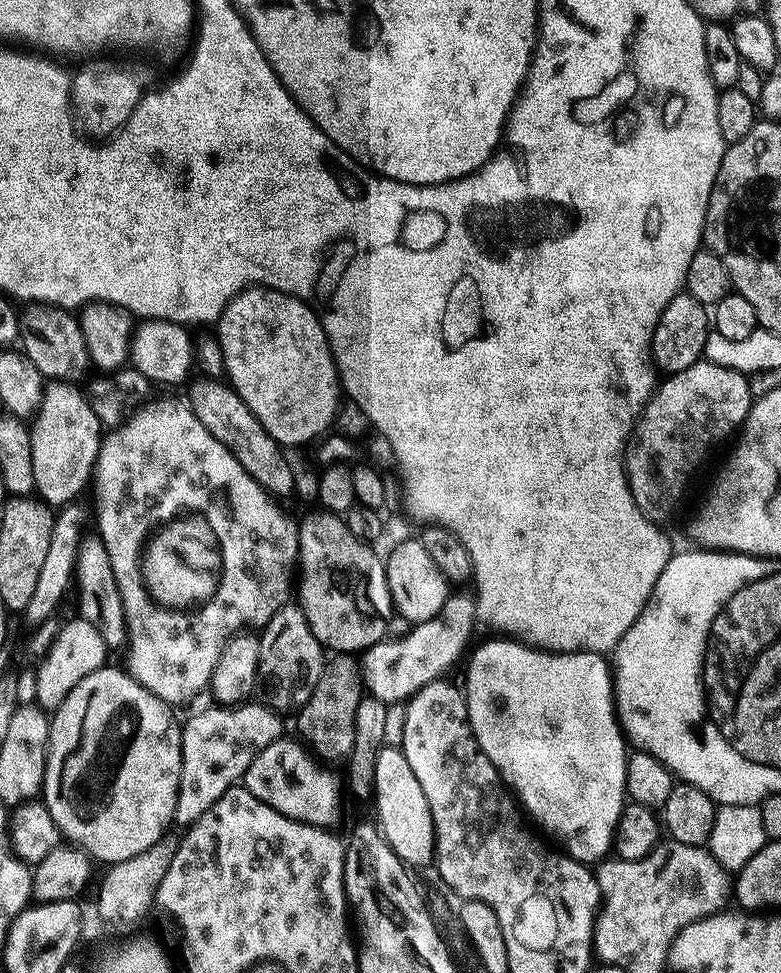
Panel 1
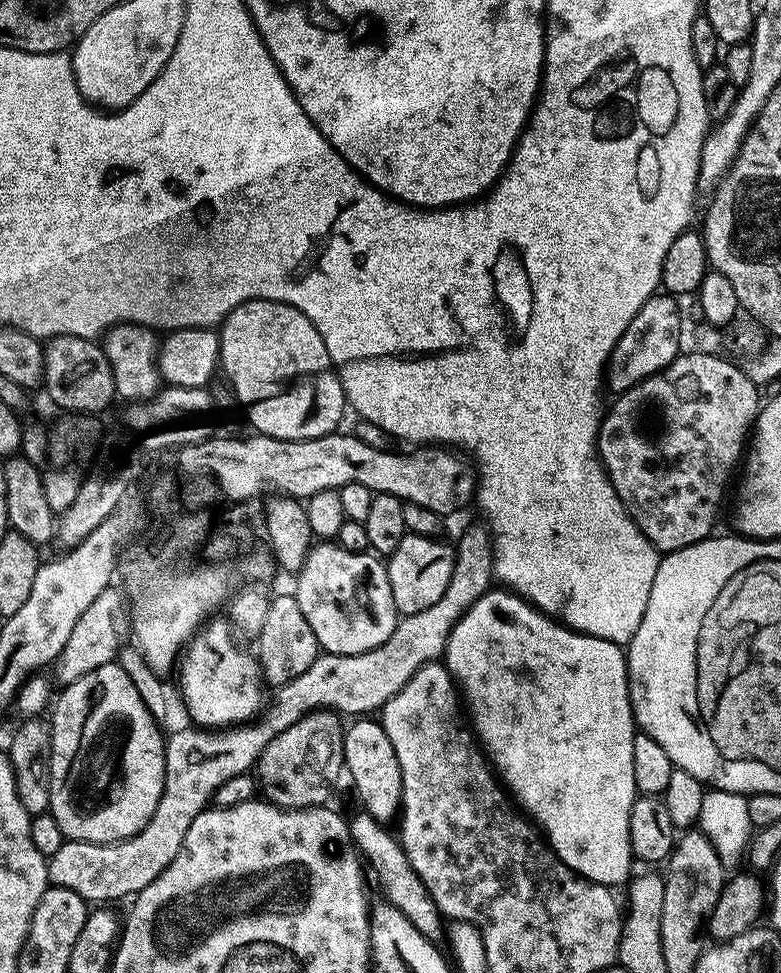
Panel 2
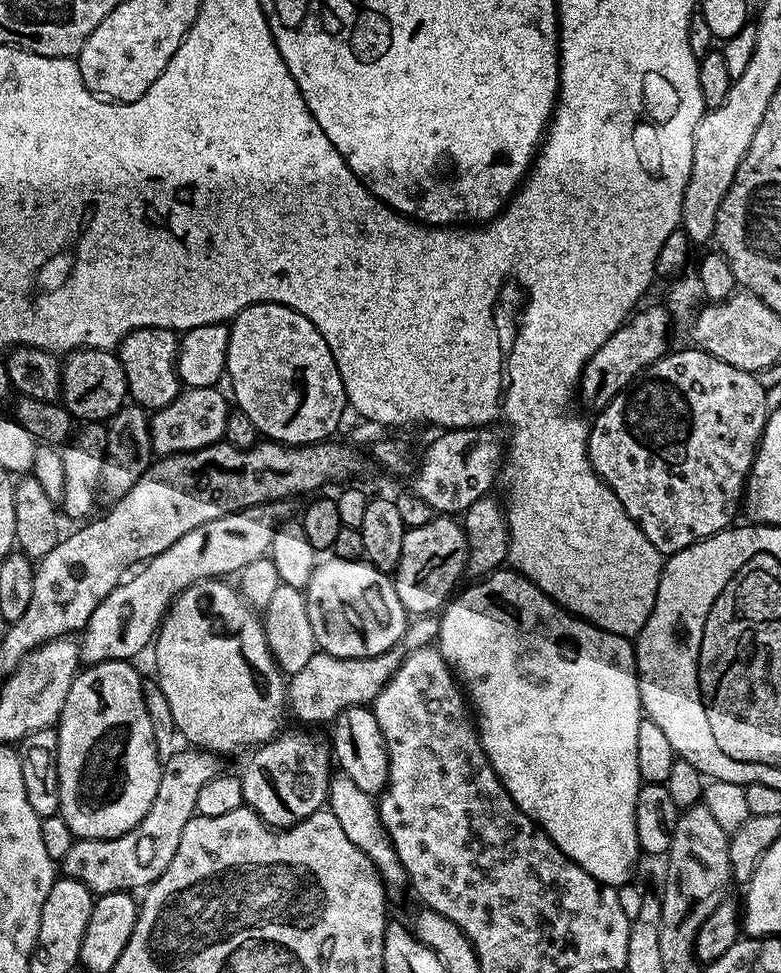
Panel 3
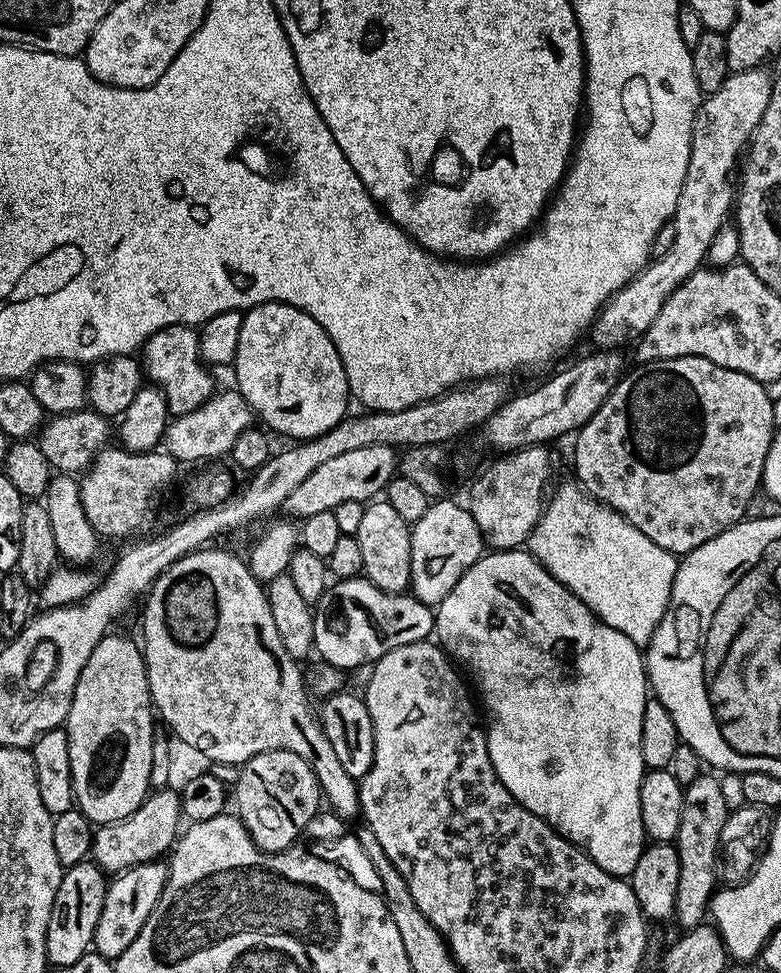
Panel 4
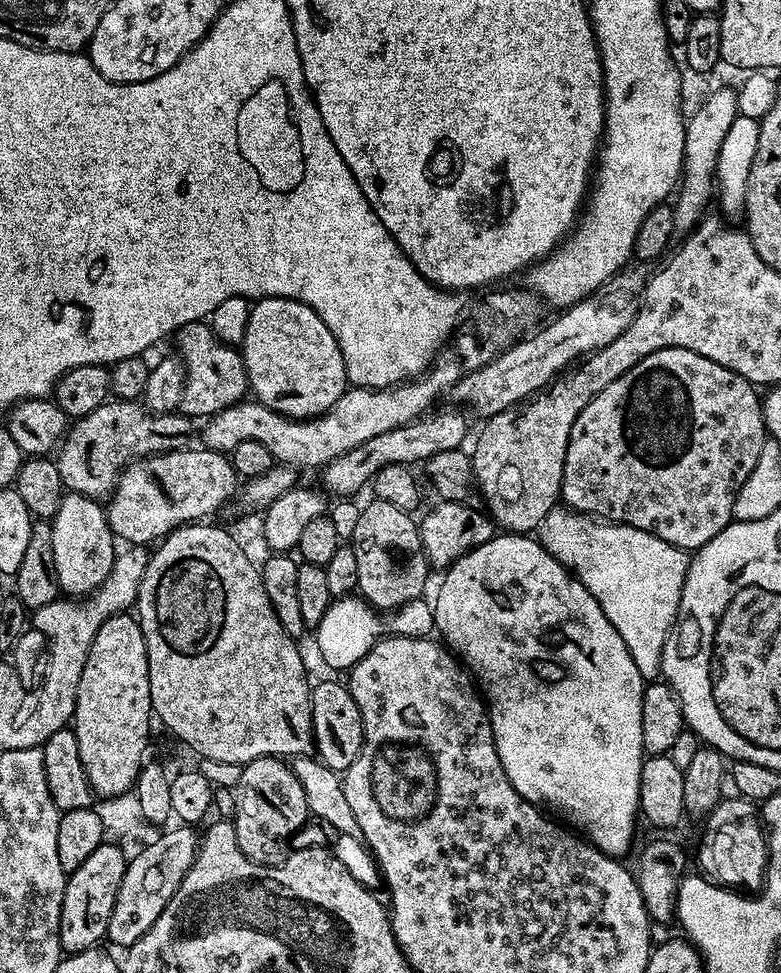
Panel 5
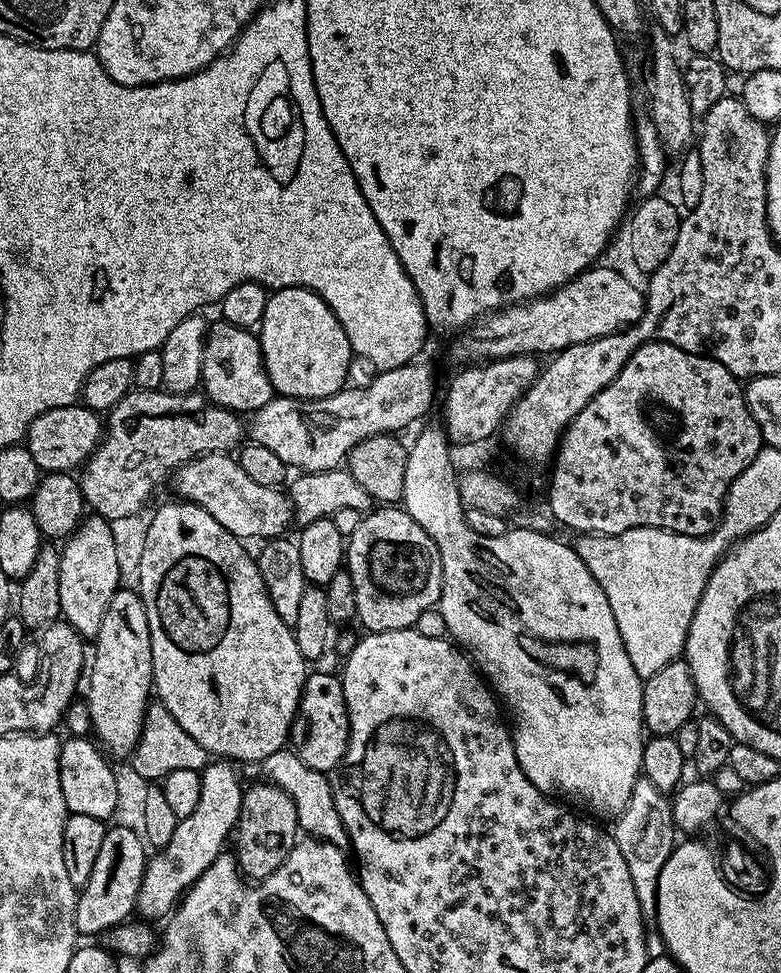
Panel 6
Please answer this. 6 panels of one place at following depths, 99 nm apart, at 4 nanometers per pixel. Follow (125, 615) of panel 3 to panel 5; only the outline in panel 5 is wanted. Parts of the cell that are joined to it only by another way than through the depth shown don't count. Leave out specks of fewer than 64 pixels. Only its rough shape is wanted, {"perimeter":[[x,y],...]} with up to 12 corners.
{"perimeter":[[460,412],[425,415],[324,465],[323,491],[352,498],[384,467],[459,449]]}

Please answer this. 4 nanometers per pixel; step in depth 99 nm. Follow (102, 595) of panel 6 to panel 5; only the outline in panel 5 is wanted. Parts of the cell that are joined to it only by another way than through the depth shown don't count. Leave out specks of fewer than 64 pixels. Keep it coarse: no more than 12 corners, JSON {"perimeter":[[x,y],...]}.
{"perimeter":[[65,493],[50,523],[61,591],[91,595],[118,551],[103,505]]}

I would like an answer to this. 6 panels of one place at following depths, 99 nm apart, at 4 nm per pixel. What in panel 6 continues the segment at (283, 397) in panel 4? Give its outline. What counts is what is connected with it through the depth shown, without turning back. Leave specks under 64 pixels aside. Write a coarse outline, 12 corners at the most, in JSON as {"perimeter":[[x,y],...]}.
{"perimeter":[[278,288],[258,325],[273,393],[321,400],[354,361],[334,310]]}

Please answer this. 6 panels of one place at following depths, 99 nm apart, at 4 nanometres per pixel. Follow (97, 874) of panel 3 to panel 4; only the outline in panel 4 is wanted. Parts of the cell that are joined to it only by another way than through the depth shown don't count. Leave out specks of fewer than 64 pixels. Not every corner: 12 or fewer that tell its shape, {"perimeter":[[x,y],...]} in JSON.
{"perimeter":[[153,791],[134,814],[93,831],[108,874],[161,859],[178,839],[177,793]]}

